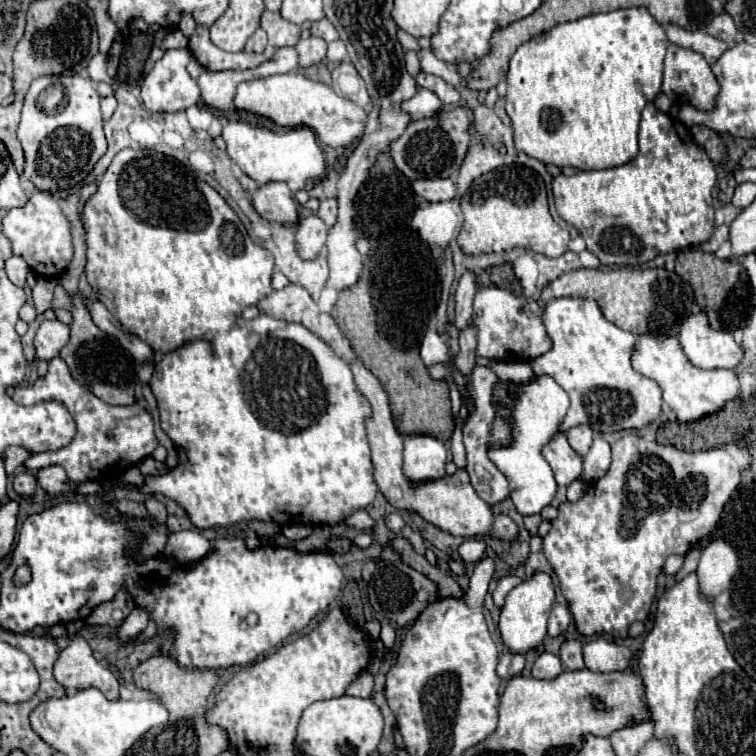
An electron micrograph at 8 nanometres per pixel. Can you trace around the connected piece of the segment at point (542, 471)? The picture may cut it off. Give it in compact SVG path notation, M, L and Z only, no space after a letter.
M547 375L535 377L531 385L517 383L517 399L511 401L505 393L505 383L497 387L497 397L511 405L511 415L515 421L515 443L505 449L491 449L489 455L493 463L499 467L499 471L509 479L511 485L511 499L521 515L537 515L543 507L551 503L557 491L557 483L553 479L553 471L547 465L547 461L541 455L541 447L555 437L559 431L559 423L563 421L567 409L569 409L569 397L567 393Z

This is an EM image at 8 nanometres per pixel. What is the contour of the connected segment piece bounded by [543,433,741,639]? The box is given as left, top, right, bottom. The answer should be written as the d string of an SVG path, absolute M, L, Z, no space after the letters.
M627 433L625 437L621 437L615 443L611 443L611 451L613 451L613 457L611 457L613 461L611 461L611 467L609 467L607 475L603 479L599 479L593 485L593 489L589 489L589 493L583 495L579 501L575 501L575 503L565 501L565 503L559 505L559 515L551 521L551 529L549 529L547 537L543 539L543 553L547 557L547 561L553 565L557 577L559 577L561 593L565 595L565 599L569 603L569 609L571 609L571 613L575 617L577 631L583 633L583 635L607 633L607 635L611 635L615 639L625 639L627 637L627 627L633 621L641 621L641 619L645 619L649 615L649 609L651 609L651 603L653 603L655 591L657 591L657 575L659 575L665 559L669 555L673 555L673 553L685 555L695 543L699 543L705 535L709 535L715 529L725 503L729 501L729 497L733 495L733 491L737 489L737 485L741 481L741 471L739 471L735 459L723 447L703 449L703 451L691 453L691 451L685 451L685 449L677 449L675 445L659 445L655 439L647 441L637 433Z

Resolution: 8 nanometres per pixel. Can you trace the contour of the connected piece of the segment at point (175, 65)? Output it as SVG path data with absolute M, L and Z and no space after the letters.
M187 49L165 51L163 59L159 59L155 63L155 67L141 81L141 99L143 99L145 109L149 109L153 113L163 113L163 111L171 113L171 111L181 111L181 109L187 109L187 107L199 103L201 95L199 95L197 81L191 79L191 75L187 73L189 61L191 59L187 59Z

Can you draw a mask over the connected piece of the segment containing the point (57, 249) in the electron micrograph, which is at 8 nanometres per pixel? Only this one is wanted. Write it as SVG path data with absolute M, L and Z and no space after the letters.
M33 191L25 207L11 209L3 217L3 233L13 245L13 255L23 257L35 275L61 277L73 259L69 219L59 209L59 201L53 193Z

